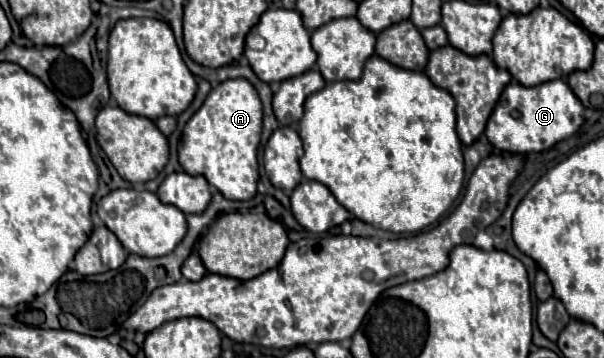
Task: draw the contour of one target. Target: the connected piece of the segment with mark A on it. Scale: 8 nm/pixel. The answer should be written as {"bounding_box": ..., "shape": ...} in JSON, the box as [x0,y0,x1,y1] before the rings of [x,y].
{"bounding_box":[179,78,261,200],"shape":[[[235,78],[217,84],[183,128],[179,146],[183,170],[189,176],[203,176],[227,200],[251,200],[257,194],[259,180],[257,148],[261,140],[261,118],[261,100],[251,82]]]}

